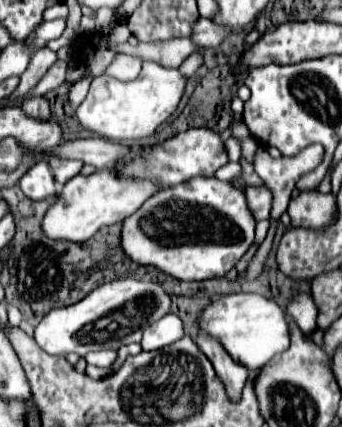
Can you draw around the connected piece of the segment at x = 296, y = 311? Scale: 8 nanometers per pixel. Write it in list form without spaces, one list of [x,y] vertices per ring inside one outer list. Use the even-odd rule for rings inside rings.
[[[310,295],[294,297],[288,303],[288,309],[286,311],[292,315],[292,319],[302,329],[304,335],[310,337],[314,333],[314,327],[316,327],[316,305],[314,305],[314,301],[312,301]]]

